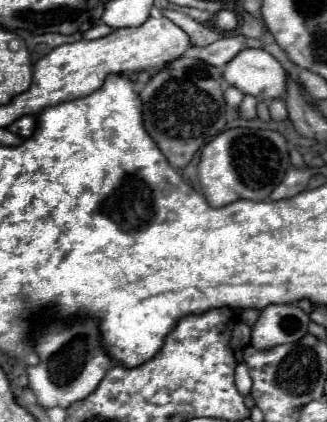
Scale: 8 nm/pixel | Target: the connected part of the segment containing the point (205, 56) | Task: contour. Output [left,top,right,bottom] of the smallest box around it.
[199,35,245,67]

